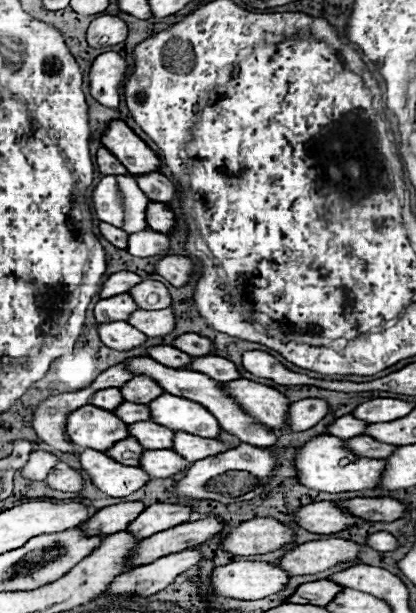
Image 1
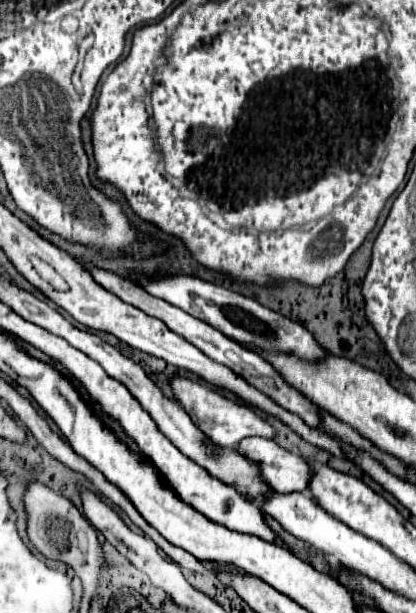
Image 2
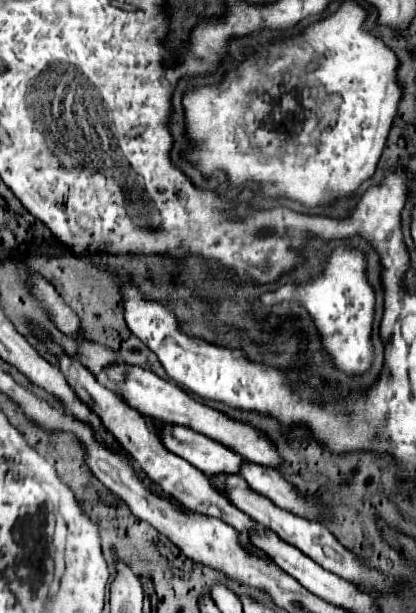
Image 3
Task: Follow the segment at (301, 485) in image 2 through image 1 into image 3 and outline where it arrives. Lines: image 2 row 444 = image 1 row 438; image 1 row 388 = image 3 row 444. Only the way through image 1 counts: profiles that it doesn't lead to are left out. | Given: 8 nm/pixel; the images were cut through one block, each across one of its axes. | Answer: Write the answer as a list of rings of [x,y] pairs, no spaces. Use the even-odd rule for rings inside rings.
[[[162,424],[162,434],[160,434],[162,444],[178,454],[180,458],[188,460],[192,466],[202,470],[206,476],[214,474],[240,474],[244,458],[236,454],[234,450],[226,448],[224,444],[194,432],[186,426],[176,426],[176,424]]]

